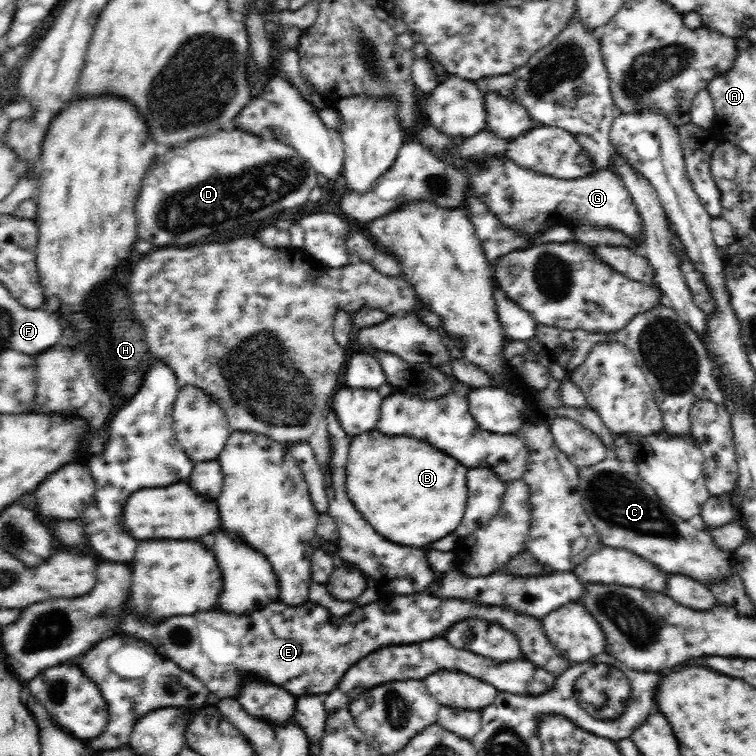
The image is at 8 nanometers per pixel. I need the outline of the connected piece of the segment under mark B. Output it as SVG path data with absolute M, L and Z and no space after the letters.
M375 428L351 437L346 492L374 530L400 546L426 546L452 534L468 502L468 468L432 444L408 436L388 438Z

